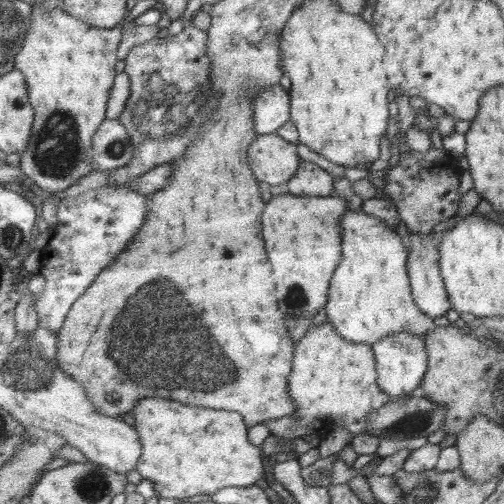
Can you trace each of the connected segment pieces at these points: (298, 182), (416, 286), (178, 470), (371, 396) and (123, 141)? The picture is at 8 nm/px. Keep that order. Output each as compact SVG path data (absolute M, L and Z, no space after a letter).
M301 159L295 174L284 184L284 189L293 196L331 197L334 194L331 178L319 166Z
M409 232L409 252L406 252L405 267L407 267L407 276L409 281L410 295L415 306L429 318L445 316L447 310L451 308L444 284L439 273L438 266L438 248L436 244L440 242L438 235L422 237Z
M146 398L132 411L134 426L139 431L144 445L144 454L136 470L145 479L155 483L157 494L161 498L189 498L195 494L215 494L225 487L246 487L259 478L268 478L265 457L245 438L243 418L237 411L209 409L197 406L185 406L167 398Z
M325 324L321 326L309 326L305 336L295 343L293 348L293 366L291 374L287 379L287 394L293 398L297 408L291 415L299 418L299 426L310 428L311 422L320 422L322 425L316 429L316 433L326 433L335 428L335 424L343 424L345 430L352 437L360 432L366 432L366 422L368 416L377 408L385 405L389 397L377 386L376 368L372 350L369 345L363 343L352 343L344 341L334 330L333 327Z
M106 118L93 141L93 163L99 172L127 166L136 157L132 136L120 119Z

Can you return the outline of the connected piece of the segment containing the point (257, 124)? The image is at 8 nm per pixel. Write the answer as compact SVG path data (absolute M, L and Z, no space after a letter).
M279 84L262 88L252 98L255 135L274 134L289 118L289 95Z

